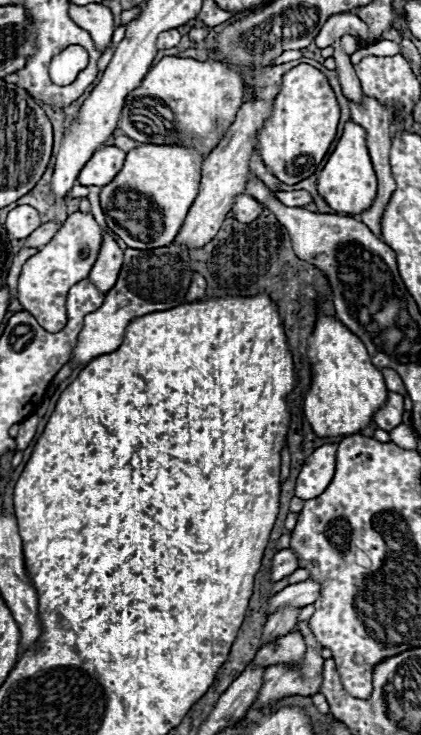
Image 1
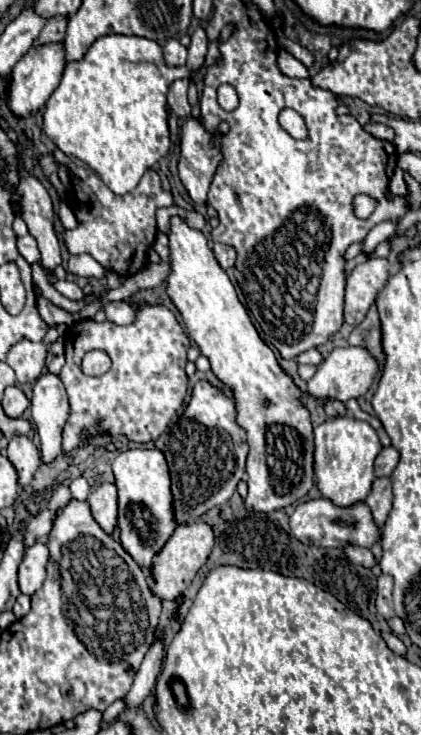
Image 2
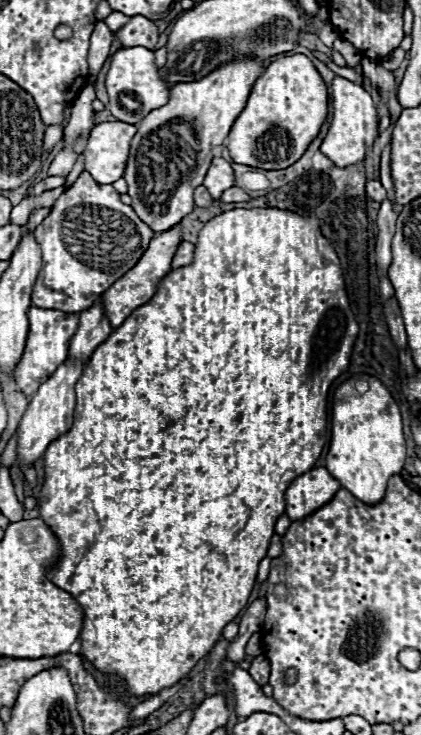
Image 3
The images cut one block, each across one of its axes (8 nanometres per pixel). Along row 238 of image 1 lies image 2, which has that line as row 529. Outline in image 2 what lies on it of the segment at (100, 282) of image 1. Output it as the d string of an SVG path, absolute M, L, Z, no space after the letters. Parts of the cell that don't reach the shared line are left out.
M100 482L88 496L88 504L92 510L94 520L106 534L112 534L116 528L116 514L118 514L118 494L116 486L110 482Z

